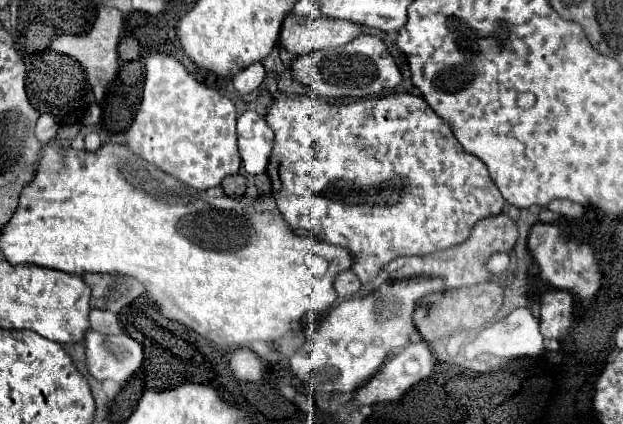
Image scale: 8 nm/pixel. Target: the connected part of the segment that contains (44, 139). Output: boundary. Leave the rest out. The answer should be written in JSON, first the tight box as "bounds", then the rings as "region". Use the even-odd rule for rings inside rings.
{"bounds":[36,113,58,143],"region":[[[50,113],[40,115],[38,125],[36,125],[36,139],[38,139],[40,143],[48,143],[48,141],[56,135],[56,131],[58,131],[58,125],[56,125],[54,117],[52,117]]]}

